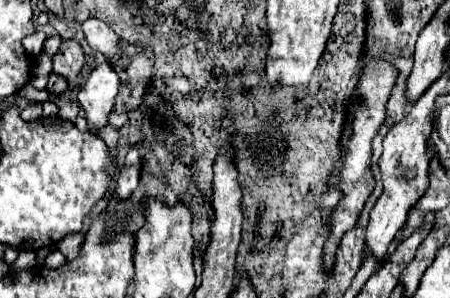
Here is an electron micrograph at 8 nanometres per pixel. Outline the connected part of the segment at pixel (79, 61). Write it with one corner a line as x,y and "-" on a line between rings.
65,39
53,57
53,73
63,75
67,81
73,81
85,63
85,53
77,39

